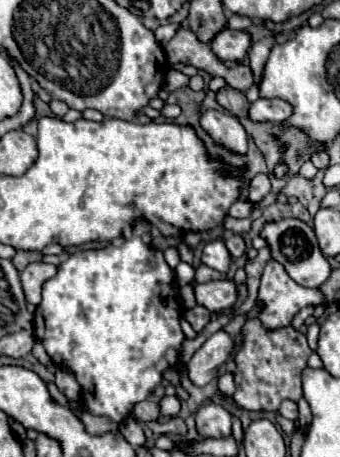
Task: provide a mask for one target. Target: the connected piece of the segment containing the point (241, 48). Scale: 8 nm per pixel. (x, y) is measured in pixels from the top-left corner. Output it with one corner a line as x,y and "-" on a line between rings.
225,29
213,39
211,49
221,61
241,61
251,47
251,35
247,31

